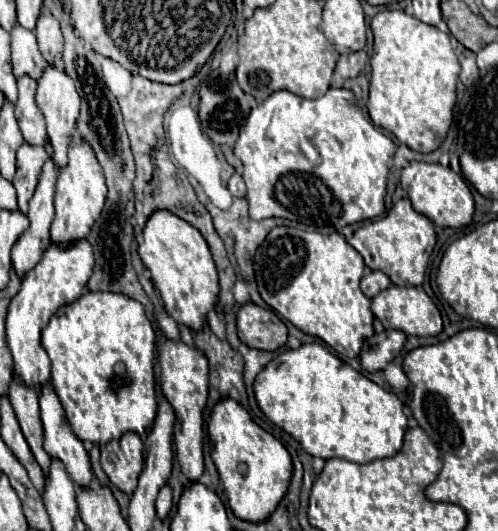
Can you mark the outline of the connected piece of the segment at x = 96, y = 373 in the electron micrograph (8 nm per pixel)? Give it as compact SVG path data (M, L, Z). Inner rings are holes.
M85 292L79 300L59 308L49 320L43 330L43 348L51 358L51 384L79 440L103 446L111 440L119 440L125 432L137 432L145 442L157 414L157 398L153 374L155 332L145 316L143 304L115 292Z

